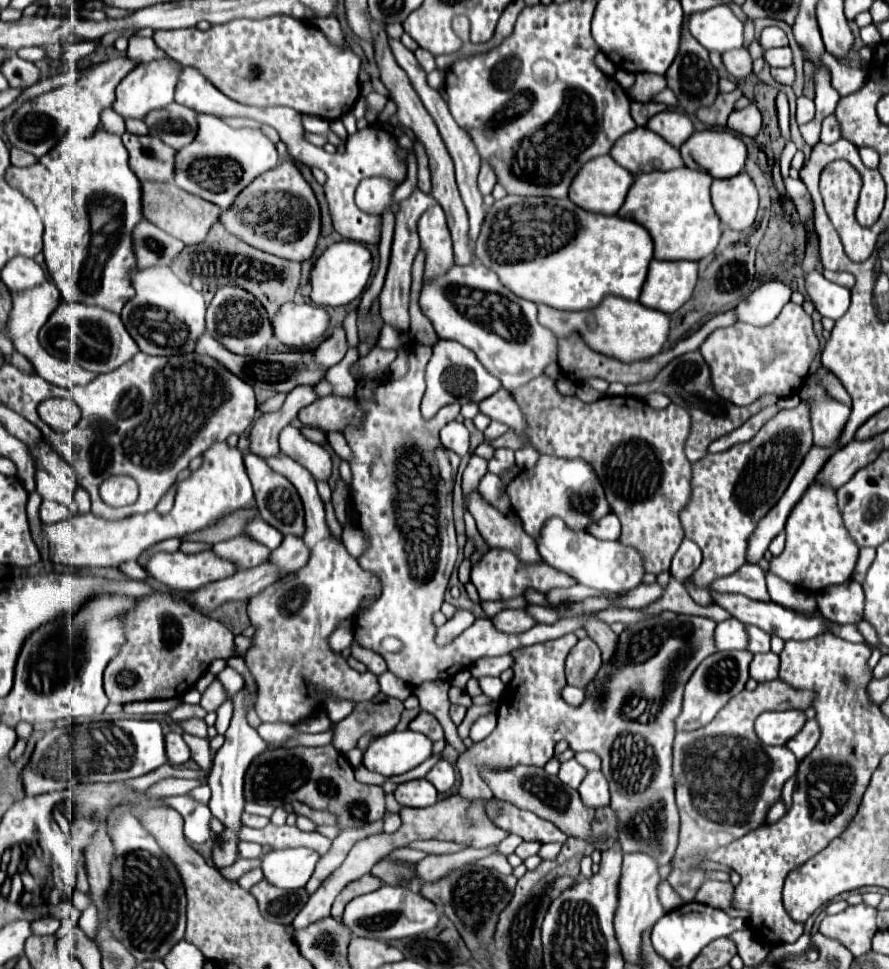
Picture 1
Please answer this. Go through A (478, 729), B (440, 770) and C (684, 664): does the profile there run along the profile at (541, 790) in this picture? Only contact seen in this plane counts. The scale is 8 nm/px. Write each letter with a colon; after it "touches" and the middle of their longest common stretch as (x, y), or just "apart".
A: apart
B: apart
C: touches (503, 769)

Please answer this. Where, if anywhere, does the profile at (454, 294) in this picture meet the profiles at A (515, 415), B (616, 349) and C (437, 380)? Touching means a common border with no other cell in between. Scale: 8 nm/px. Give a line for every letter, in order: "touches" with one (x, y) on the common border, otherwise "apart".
A: touches (508, 391)
B: touches (542, 324)
C: touches (476, 358)

